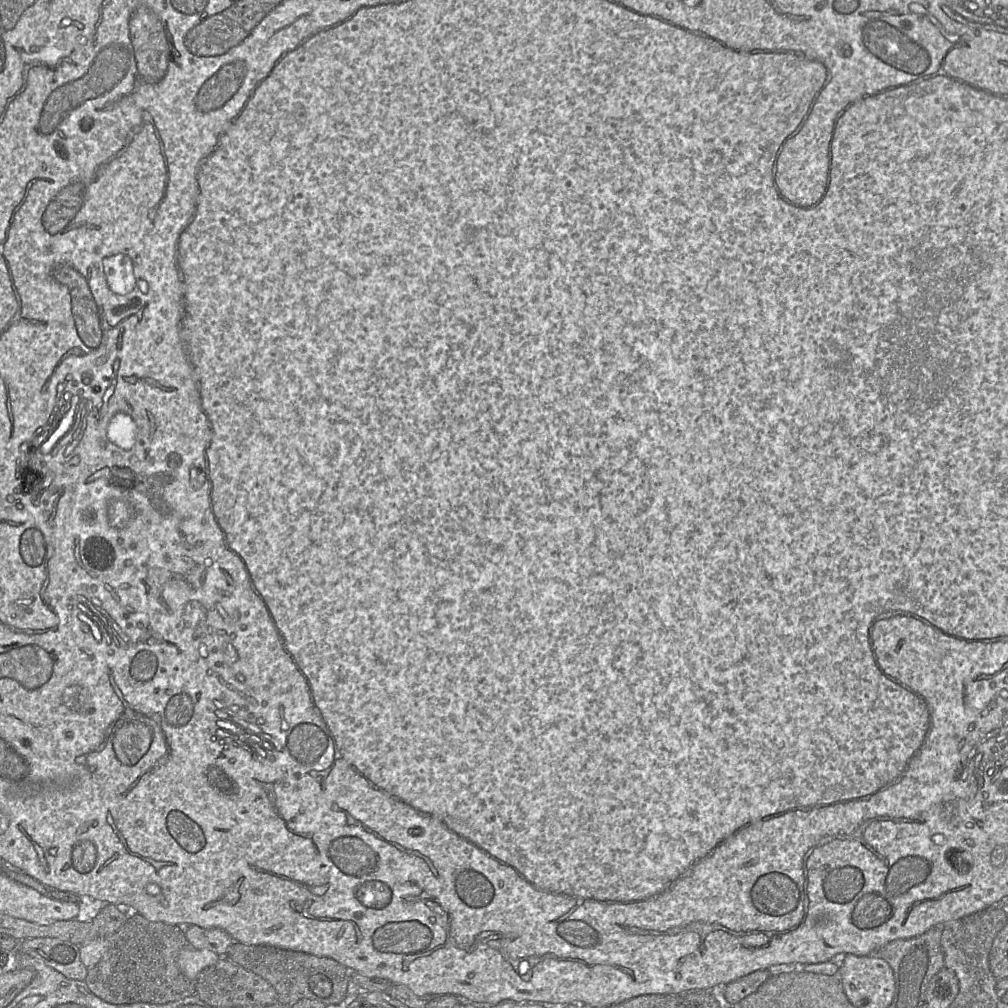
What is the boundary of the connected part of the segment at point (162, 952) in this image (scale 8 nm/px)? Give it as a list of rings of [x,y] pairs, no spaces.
[[[130,912],[126,923],[112,935],[108,937],[108,950],[96,966],[88,969],[85,980],[90,991],[97,997],[111,1004],[167,1004],[197,995],[197,979],[186,978],[177,964],[179,952],[187,945],[183,926],[152,922],[137,912]]]

